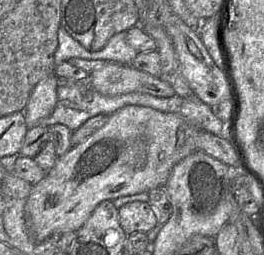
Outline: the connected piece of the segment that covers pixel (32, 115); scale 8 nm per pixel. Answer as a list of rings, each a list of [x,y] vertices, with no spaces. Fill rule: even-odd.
[[[52,74],[34,87],[23,111],[28,129],[38,126],[42,119],[53,112],[57,104],[58,86],[59,78]]]

